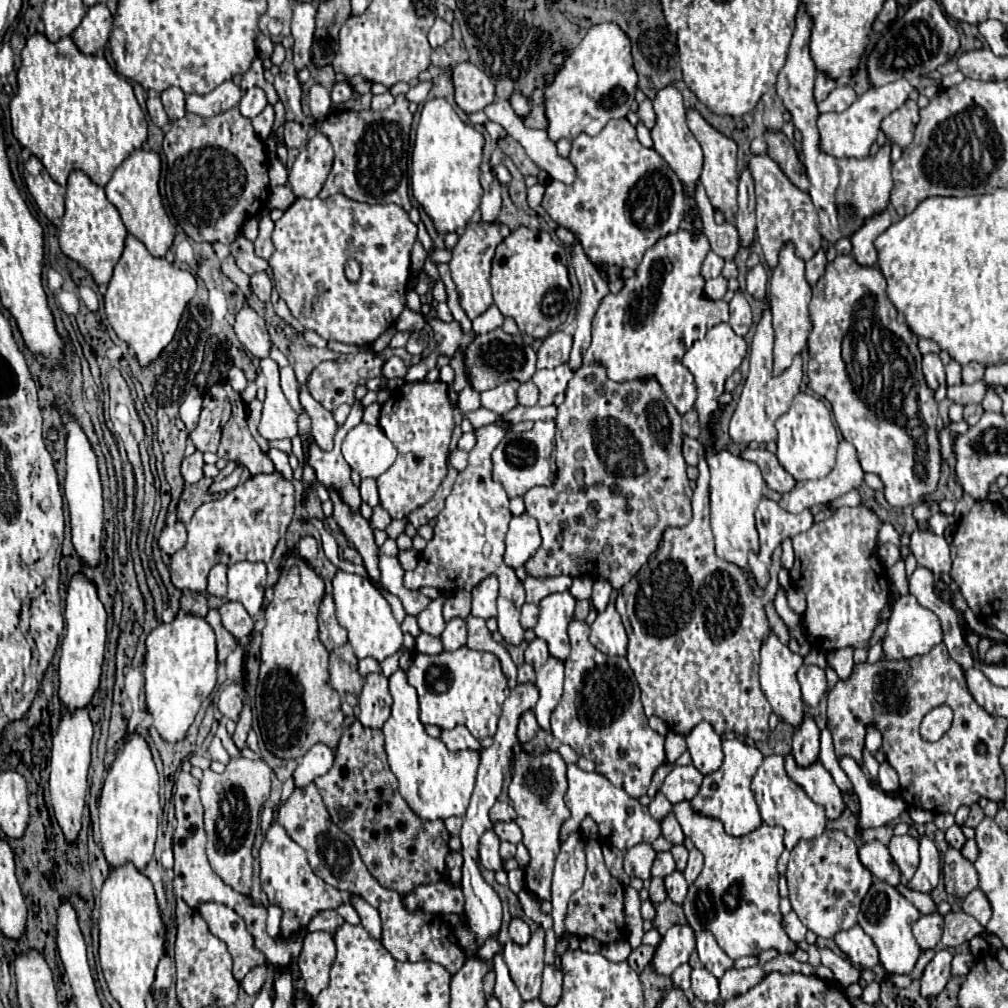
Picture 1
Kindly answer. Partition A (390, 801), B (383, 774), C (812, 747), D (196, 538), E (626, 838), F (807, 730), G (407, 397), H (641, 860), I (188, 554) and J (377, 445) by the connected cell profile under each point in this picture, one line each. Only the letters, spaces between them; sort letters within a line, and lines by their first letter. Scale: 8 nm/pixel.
A B
C F
D I
E
G
H
J

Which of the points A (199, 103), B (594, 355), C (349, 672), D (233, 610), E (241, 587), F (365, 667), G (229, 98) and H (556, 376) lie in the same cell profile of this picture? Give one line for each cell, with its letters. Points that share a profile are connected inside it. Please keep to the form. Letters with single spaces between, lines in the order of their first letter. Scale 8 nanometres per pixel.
A G
B
C
D
E
F
H

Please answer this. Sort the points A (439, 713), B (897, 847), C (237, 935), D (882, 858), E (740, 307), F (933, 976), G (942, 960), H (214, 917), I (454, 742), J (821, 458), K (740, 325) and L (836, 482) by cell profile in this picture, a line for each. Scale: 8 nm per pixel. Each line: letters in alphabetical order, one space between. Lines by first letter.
A
B
C H
D
E K
F G
I
J
L

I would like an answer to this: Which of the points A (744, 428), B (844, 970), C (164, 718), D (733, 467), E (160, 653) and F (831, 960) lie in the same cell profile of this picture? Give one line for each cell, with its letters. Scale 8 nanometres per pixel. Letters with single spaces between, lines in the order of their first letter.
A
B F
C E
D

